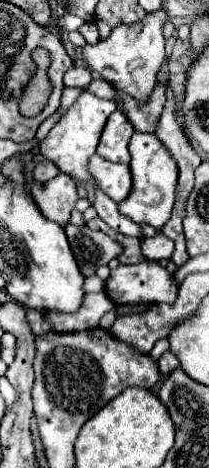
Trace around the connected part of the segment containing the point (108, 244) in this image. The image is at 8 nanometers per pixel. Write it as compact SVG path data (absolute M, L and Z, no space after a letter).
M67 224L65 234L69 238L75 260L85 276L93 276L99 266L117 258L121 252L121 244L117 240L87 226Z

